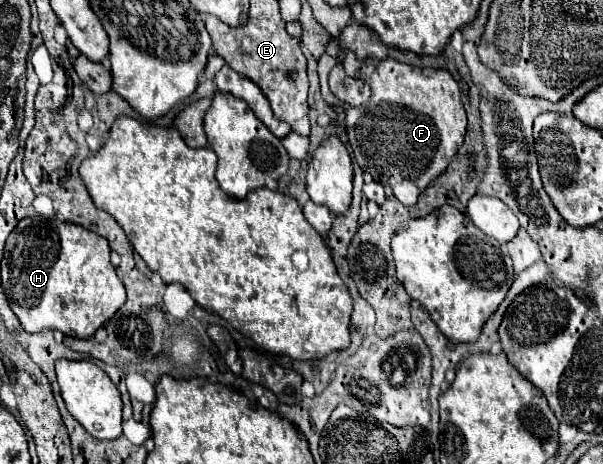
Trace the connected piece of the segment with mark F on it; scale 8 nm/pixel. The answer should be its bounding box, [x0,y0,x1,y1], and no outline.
[319,51,467,207]

